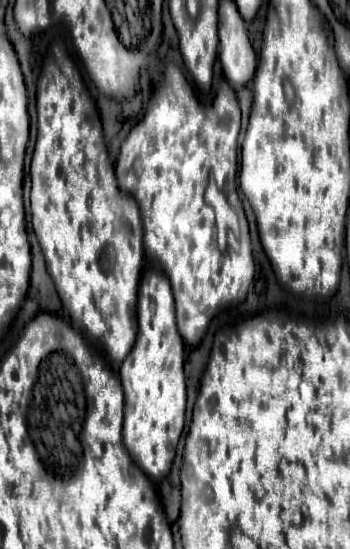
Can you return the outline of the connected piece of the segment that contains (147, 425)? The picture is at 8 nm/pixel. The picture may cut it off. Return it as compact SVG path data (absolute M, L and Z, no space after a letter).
M151 269L143 275L141 287L139 287L139 331L137 341L131 349L131 353L125 357L119 369L119 379L125 391L125 421L123 421L123 445L127 453L131 453L131 459L147 477L153 481L159 481L169 475L175 449L179 443L179 437L185 427L185 405L187 405L187 393L185 393L185 375L183 375L183 363L185 363L185 343L179 337L177 325L175 325L175 301L171 297L171 285L161 269Z

